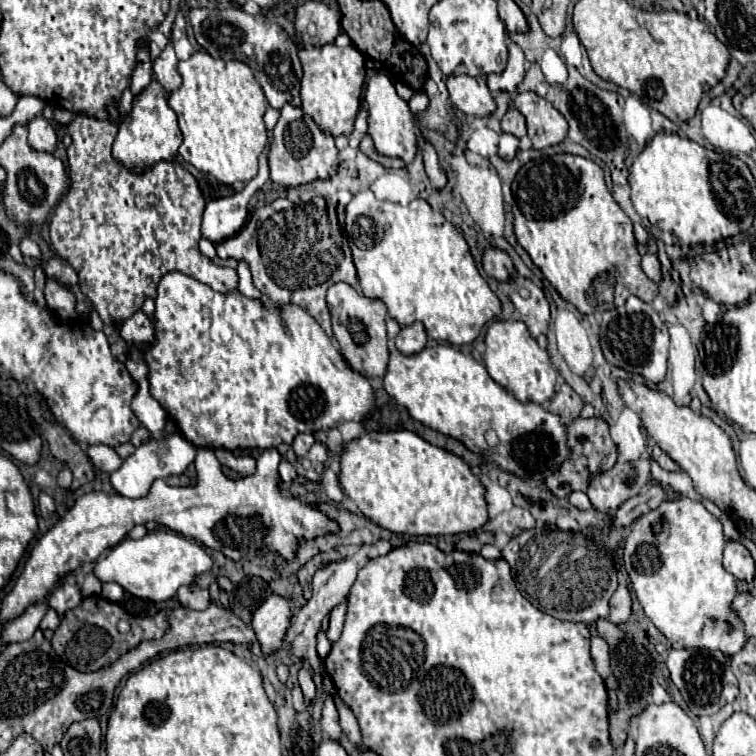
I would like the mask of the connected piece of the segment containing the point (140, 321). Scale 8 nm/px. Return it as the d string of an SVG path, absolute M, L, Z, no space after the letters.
M135 312L129 320L123 322L119 334L127 342L147 344L147 342L151 342L151 338L155 338L155 326L143 312Z

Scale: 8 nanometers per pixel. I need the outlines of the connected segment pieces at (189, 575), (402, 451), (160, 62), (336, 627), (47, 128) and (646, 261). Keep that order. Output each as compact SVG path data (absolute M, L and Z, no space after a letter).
M153 530L143 540L121 540L109 554L105 554L105 558L97 560L95 576L101 582L121 584L123 590L137 598L165 602L175 598L181 586L193 584L197 576L211 572L211 568L211 556L195 540L187 540L173 530Z
M409 430L367 432L347 442L341 452L339 486L365 518L395 534L477 532L489 520L485 488L469 464Z
M171 42L165 46L165 50L161 52L161 56L153 62L153 74L155 74L155 80L161 82L165 86L165 90L173 92L181 86L181 76L177 72L177 56L175 56L175 50L171 46Z
M339 604L339 606L337 606L337 608L333 608L333 610L331 610L331 614L329 614L327 638L329 638L329 642L331 642L331 644L339 640L339 634L341 634L341 628L343 628L343 620L345 620L345 612L347 612L345 604Z
M43 116L33 118L33 120L27 124L27 130L29 130L29 142L31 142L31 148L33 148L33 150L49 152L49 154L55 152L55 148L57 148L55 128L53 128Z
M645 254L643 260L641 260L641 266L643 266L643 272L653 280L653 282L661 282L661 264L659 264L659 258L653 256L653 254Z

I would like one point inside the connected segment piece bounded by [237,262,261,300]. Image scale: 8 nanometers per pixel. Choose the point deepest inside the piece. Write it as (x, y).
(246, 287)

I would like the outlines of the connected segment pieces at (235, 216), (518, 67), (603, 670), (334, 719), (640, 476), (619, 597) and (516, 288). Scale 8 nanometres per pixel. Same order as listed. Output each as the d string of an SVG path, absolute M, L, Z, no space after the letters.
M269 146L263 150L261 158L259 158L259 174L243 188L243 192L207 202L207 206L203 210L203 222L201 222L201 236L203 238L217 244L217 242L223 242L223 240L235 236L243 228L249 215L249 198L269 178L267 154L269 154Z
M509 42L509 62L503 74L491 74L487 78L487 86L491 92L505 90L505 92L515 92L515 88L521 84L525 76L525 56L523 50L515 44Z
M599 636L591 638L591 656L593 656L593 662L597 666L597 672L603 678L607 678L611 674L611 670L609 670L609 646L603 638L599 638Z
M331 698L325 700L325 706L323 706L323 718L321 718L321 730L323 730L323 736L329 738L329 740L339 740L341 738L341 726L339 726L339 714L337 714L337 708L333 704Z
M647 458L635 462L617 462L611 470L591 478L587 496L599 512L609 514L619 508L621 502L637 496L645 488L647 480L651 480Z
M619 588L613 598L609 601L609 616L608 619L613 624L621 624L621 622L627 622L629 614L631 614L631 596L629 596L629 590L627 588Z
M515 278L509 284L509 298L515 304L521 320L527 324L533 338L541 338L549 328L549 302L541 288L527 278Z

